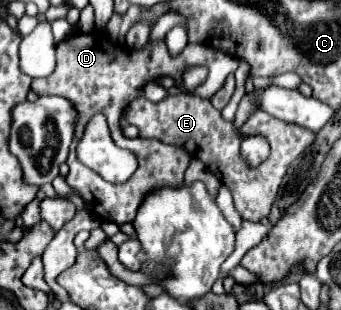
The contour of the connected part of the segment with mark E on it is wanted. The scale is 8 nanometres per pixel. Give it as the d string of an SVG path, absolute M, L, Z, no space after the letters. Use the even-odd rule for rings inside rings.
M184 93L168 95L168 99L162 99L160 103L152 103L146 97L134 99L128 105L124 119L140 129L140 137L152 137L168 145L184 147L192 157L198 157L208 167L208 171L232 191L236 211L246 221L260 221L270 213L288 167L304 153L304 149L308 149L314 143L316 137L312 131L270 117L266 111L252 113L250 119L244 123L244 127L236 129L232 121L224 121L220 111L212 109L210 101ZM256 133L266 135L272 151L270 157L260 167L250 169L240 159L240 143L242 139L246 139L246 135L256 135Z

